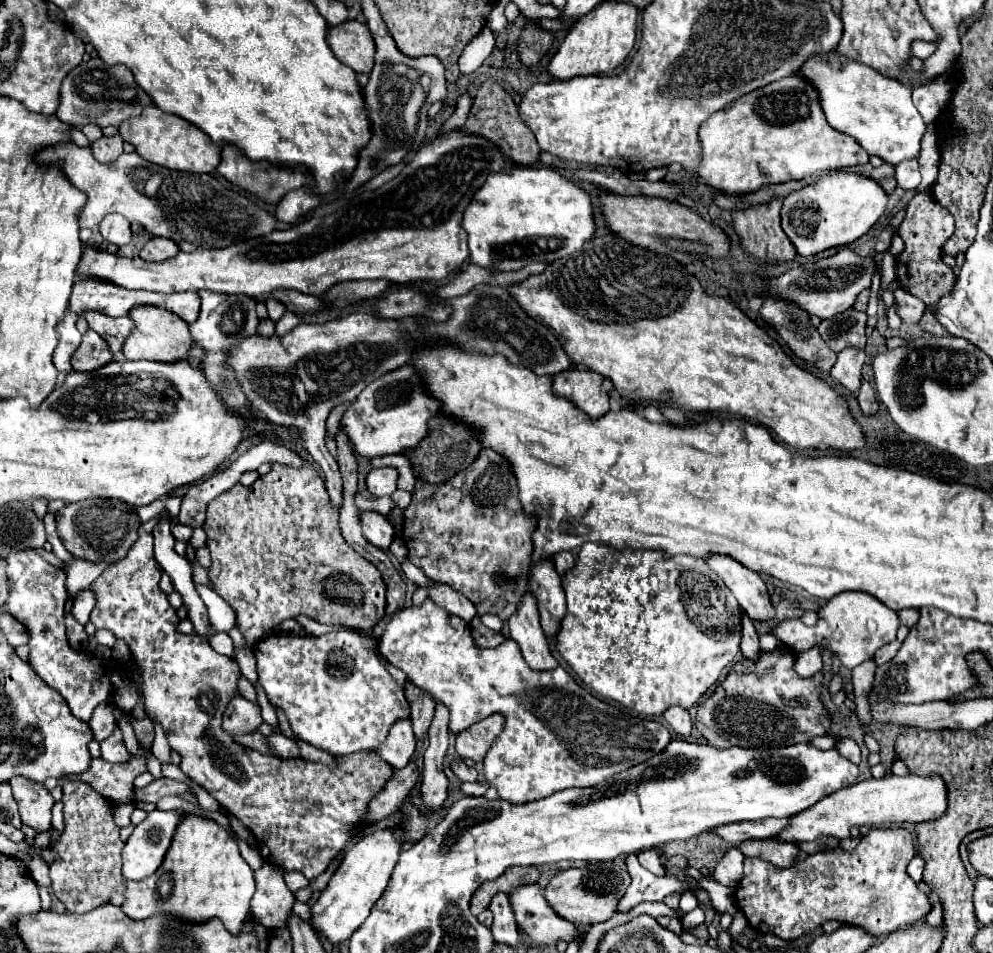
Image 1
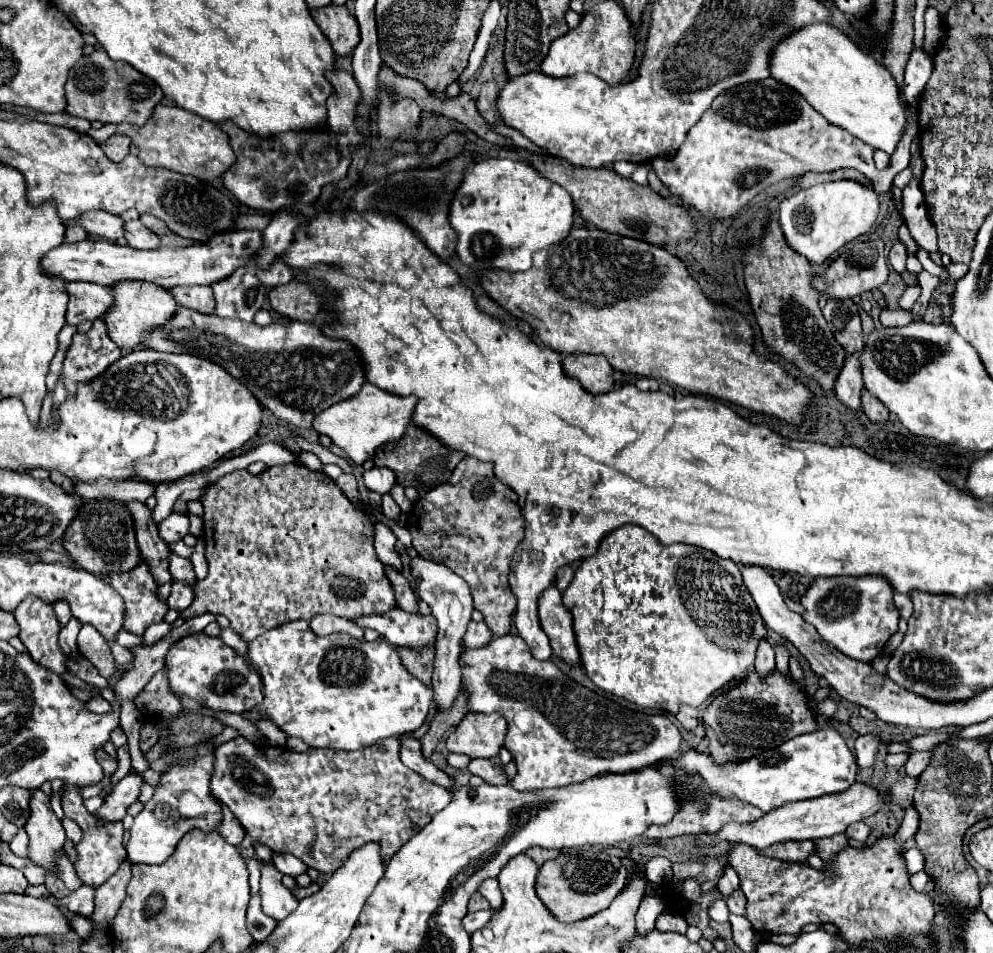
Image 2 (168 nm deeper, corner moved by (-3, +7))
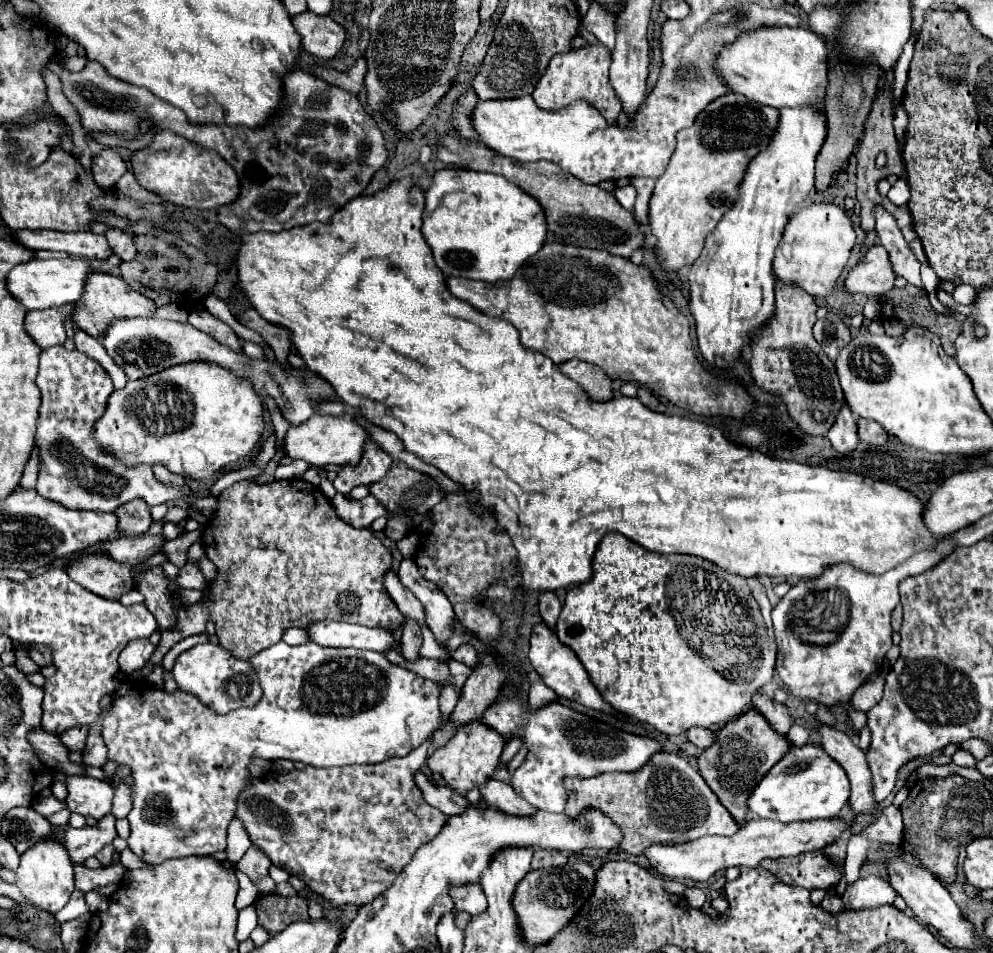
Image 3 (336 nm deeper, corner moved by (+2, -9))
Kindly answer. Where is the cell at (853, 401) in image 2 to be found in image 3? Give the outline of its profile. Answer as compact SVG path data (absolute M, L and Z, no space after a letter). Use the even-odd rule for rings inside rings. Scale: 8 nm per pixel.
M846 404L840 410L840 414L838 414L838 418L836 418L836 422L830 428L826 438L830 440L832 448L842 456L850 454L858 446L860 440L858 440L858 434L856 434L856 418L852 416L852 412L848 410Z

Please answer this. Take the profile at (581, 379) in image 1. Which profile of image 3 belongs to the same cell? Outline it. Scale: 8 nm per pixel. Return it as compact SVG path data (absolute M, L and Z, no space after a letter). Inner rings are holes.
M568 360L560 366L560 370L564 376L578 382L592 400L606 402L612 398L612 380L606 376L602 368L580 360Z

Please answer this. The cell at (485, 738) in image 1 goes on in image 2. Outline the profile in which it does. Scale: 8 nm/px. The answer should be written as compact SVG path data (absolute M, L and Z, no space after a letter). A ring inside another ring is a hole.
M467 714L457 730L449 734L447 748L457 754L467 754L469 758L493 758L499 754L503 746L503 738L507 732L507 720L501 714Z

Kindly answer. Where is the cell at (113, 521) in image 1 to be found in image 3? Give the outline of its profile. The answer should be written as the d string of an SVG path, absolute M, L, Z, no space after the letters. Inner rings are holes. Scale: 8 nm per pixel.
M100 554L76 558L72 564L68 564L66 572L80 586L88 588L96 596L104 596L106 600L118 600L122 594L134 588L130 566L116 564Z

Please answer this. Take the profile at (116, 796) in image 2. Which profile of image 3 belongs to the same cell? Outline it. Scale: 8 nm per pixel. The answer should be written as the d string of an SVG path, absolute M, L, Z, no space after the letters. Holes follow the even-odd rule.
M106 816L104 820L98 820L96 826L84 826L84 828L66 828L62 844L68 850L68 856L74 864L84 864L90 856L96 856L96 852L112 842L112 836L116 836L114 830L116 818Z

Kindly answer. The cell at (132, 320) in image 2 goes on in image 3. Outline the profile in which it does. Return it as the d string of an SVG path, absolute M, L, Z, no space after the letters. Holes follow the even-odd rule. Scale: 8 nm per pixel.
M94 270L92 276L88 276L88 284L84 284L84 296L76 300L74 304L76 312L72 312L72 322L84 330L86 334L100 338L106 326L114 318L132 318L132 316L152 316L156 312L156 306L152 300L148 300L144 294L132 290L128 284L124 284L120 274Z

